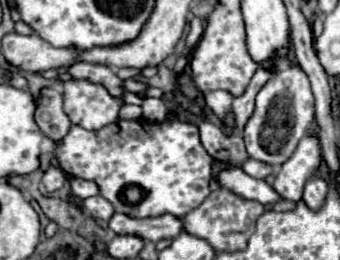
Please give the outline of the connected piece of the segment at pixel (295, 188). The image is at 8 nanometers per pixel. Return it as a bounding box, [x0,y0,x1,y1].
[273,133,323,201]

